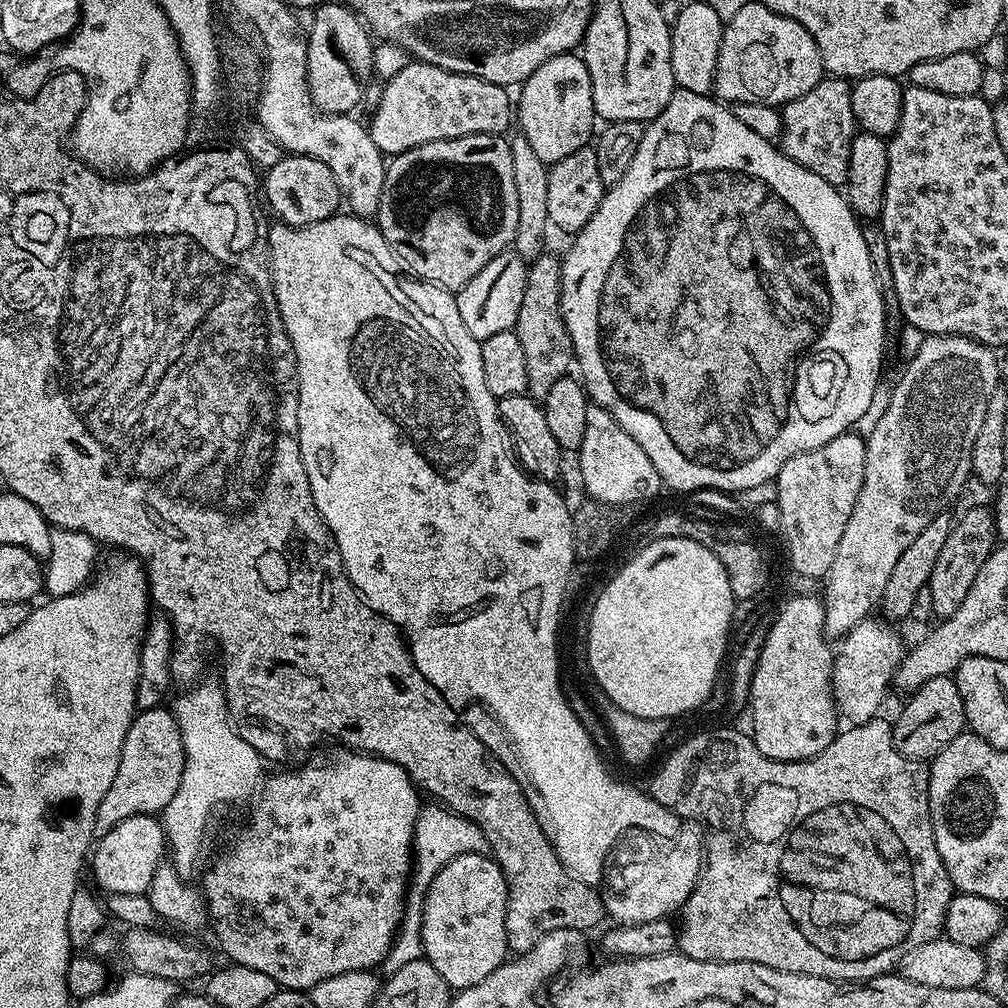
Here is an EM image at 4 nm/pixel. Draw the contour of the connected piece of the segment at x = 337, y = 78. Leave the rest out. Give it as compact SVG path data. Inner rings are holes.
M321 3L315 9L316 21L307 29L306 74L310 98L321 112L348 114L360 108L364 99L364 84L359 80L364 67L369 67L374 40L363 20L347 3Z

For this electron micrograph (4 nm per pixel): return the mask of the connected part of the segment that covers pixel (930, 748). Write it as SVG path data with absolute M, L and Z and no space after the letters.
M939 676L930 678L930 682L916 689L907 699L904 709L897 714L892 724L892 741L898 754L911 760L930 762L965 731L962 694L952 676Z

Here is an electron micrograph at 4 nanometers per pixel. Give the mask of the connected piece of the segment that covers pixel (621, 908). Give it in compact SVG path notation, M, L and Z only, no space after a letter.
M681 826L678 834L674 834L676 840L650 834L647 828L638 828L638 834L642 836L640 840L646 842L644 852L640 850L640 856L646 858L634 864L634 884L620 890L620 896L610 900L607 915L614 919L617 925L668 918L679 913L696 889L696 883L700 881L701 872L696 868L696 864L704 867L706 863L706 836L704 832L696 836L696 826Z

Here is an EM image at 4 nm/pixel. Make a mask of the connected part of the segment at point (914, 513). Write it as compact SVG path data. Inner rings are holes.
M925 335L924 341L913 356L907 361L904 373L900 376L900 381L890 388L888 405L878 418L878 426L866 438L866 454L864 455L864 481L862 490L858 494L858 502L854 502L854 510L850 514L850 522L846 522L846 530L842 530L842 542L838 542L838 554L834 554L834 562L830 566L826 579L823 581L824 592L822 599L824 601L824 631L829 637L840 638L844 633L858 622L869 619L873 615L872 607L879 605L884 598L886 582L890 582L890 573L894 571L894 566L898 558L934 522L934 518L945 511L944 507L959 494L964 488L964 483L970 480L972 476L972 451L974 450L974 438L978 438L978 429L982 426L982 417L986 415L986 406L990 398L998 390L1000 382L1000 362L997 353L993 349L987 348L985 344L974 342L965 336L930 336Z

